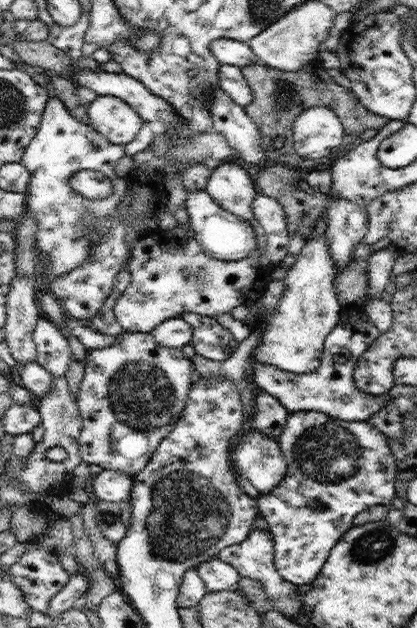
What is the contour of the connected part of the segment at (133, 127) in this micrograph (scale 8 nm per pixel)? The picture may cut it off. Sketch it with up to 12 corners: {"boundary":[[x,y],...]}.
{"boundary":[[98,95],[90,126],[112,144],[130,143],[142,118],[126,101]]}

